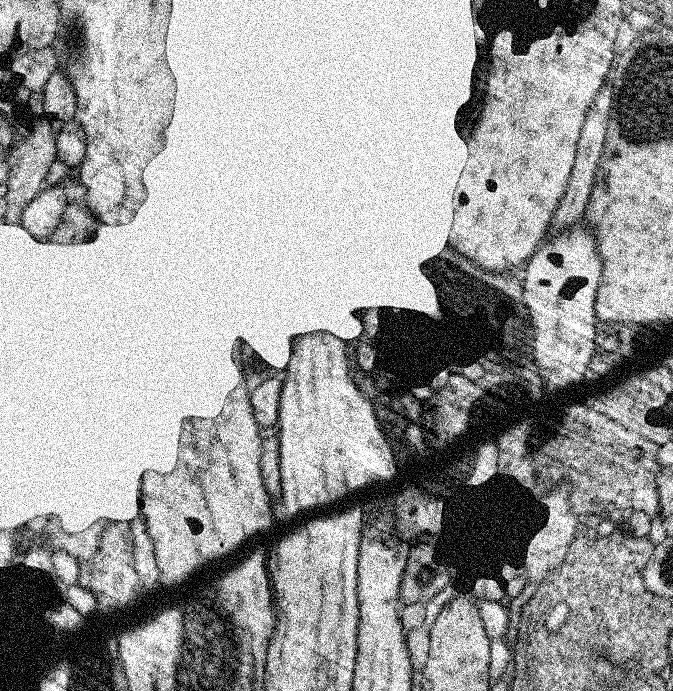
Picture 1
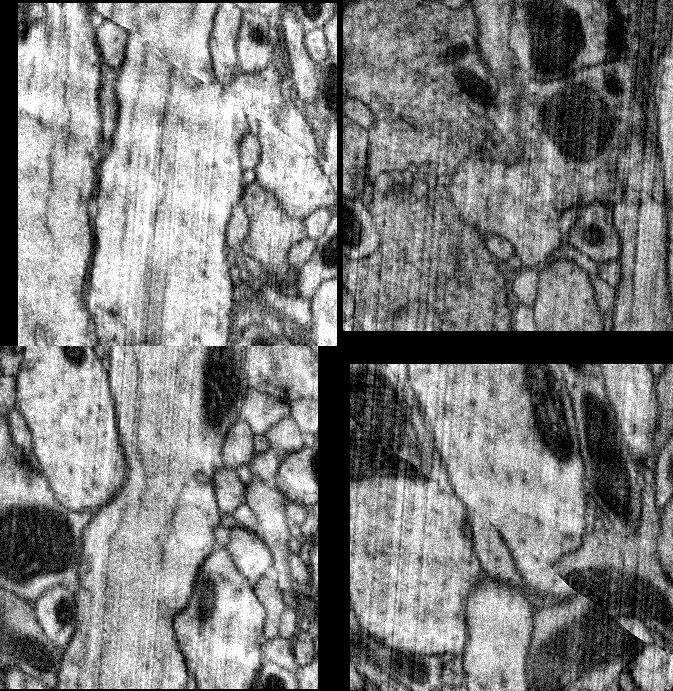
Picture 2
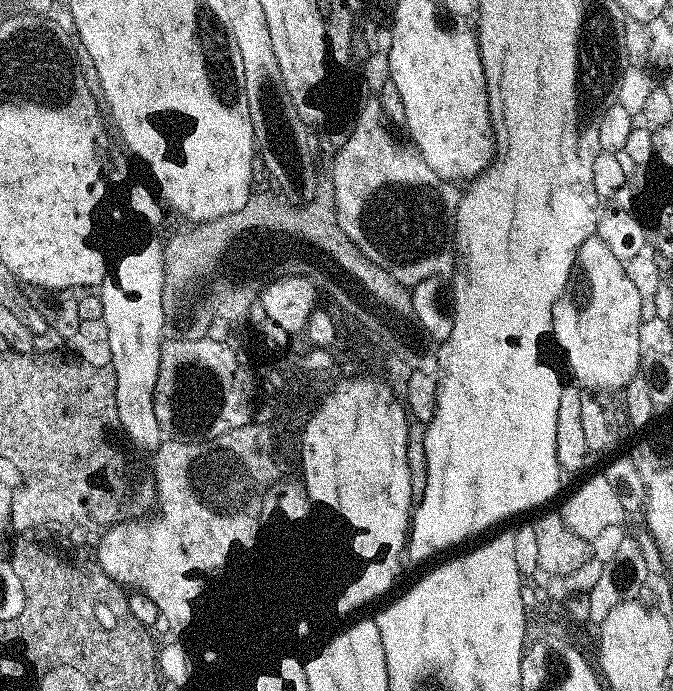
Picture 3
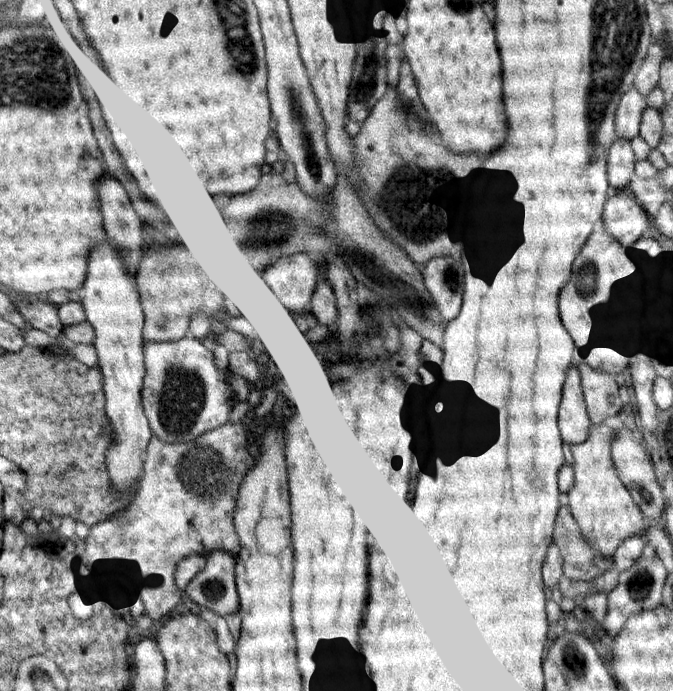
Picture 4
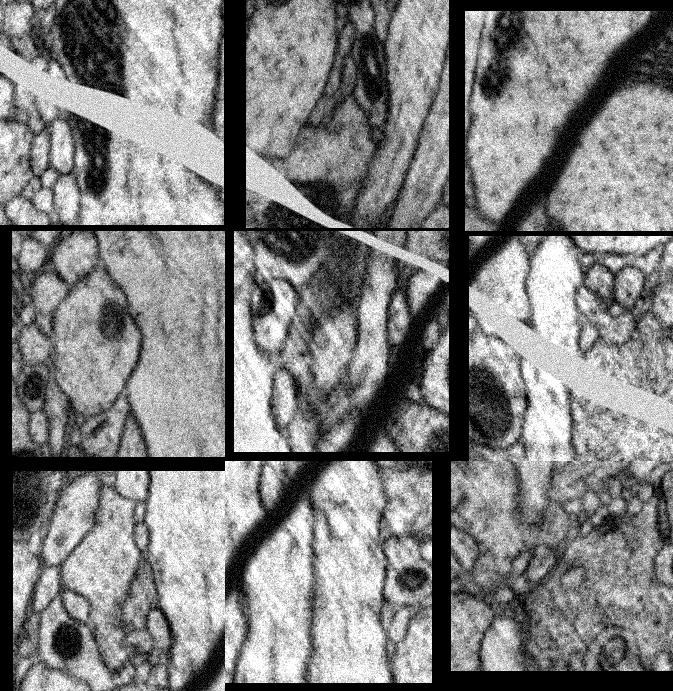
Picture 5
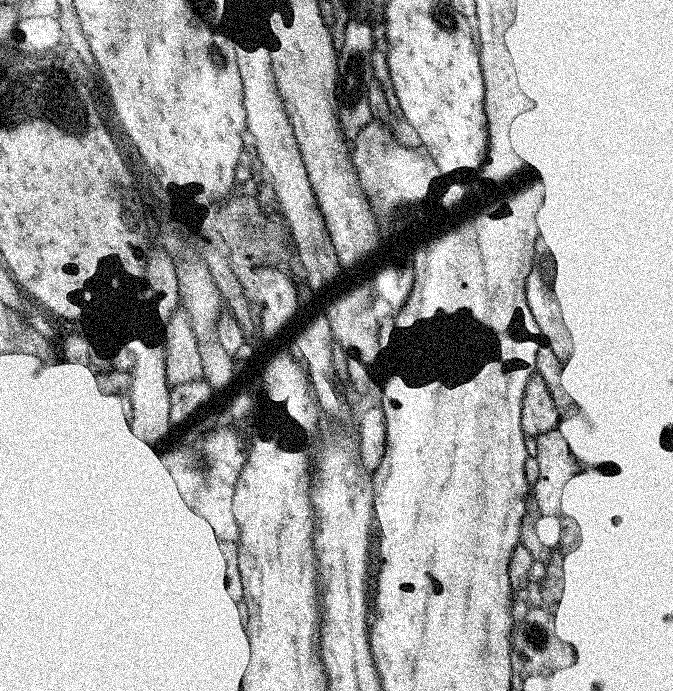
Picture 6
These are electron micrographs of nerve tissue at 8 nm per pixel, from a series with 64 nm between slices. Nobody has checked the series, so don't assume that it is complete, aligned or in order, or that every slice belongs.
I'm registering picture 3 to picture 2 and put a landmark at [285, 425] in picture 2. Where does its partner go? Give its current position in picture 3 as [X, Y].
[663, 104]

